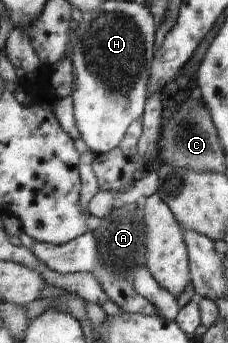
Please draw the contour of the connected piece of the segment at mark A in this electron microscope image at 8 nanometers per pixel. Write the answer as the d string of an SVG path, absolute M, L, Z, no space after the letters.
M138 197L134 204L113 207L109 217L93 221L90 232L95 235L99 259L93 265L95 269L91 273L103 287L106 297L111 299L123 312L157 316L156 305L137 293L132 279L133 273L139 267L147 267L149 225L145 225L145 203L146 201L141 201L141 197Z

